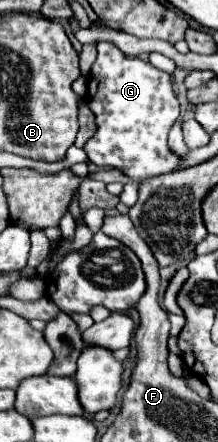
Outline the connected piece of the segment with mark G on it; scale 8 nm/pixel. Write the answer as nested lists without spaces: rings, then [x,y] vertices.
[[[102,41],[102,43],[98,43],[98,59],[96,59],[90,75],[86,77],[86,81],[88,81],[88,93],[84,99],[86,99],[88,107],[92,109],[92,113],[96,115],[98,129],[96,129],[94,137],[90,141],[86,141],[84,151],[94,165],[120,169],[130,181],[134,181],[134,183],[125,185],[120,194],[120,201],[126,203],[128,207],[132,207],[138,199],[138,185],[142,181],[178,171],[178,163],[182,159],[182,157],[176,157],[168,149],[168,131],[170,131],[172,123],[180,117],[180,103],[174,93],[172,77],[168,73],[156,69],[152,63],[146,63],[138,57],[126,57],[110,41]]]

